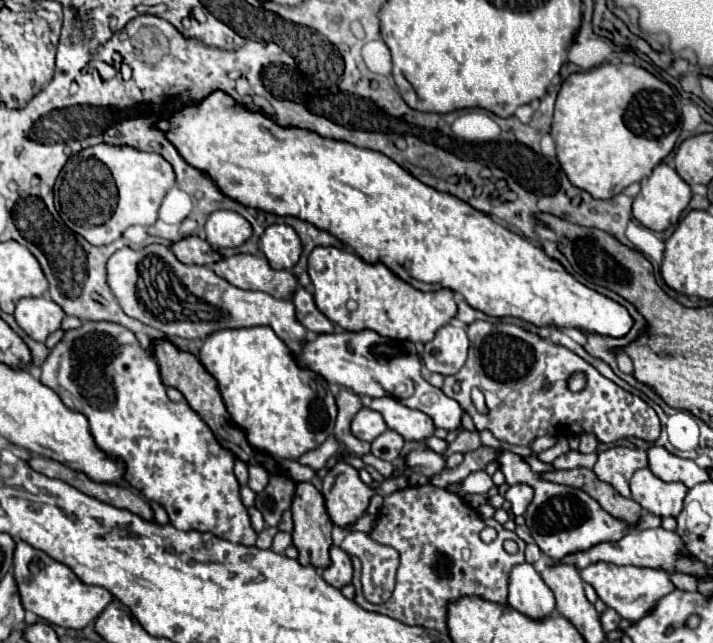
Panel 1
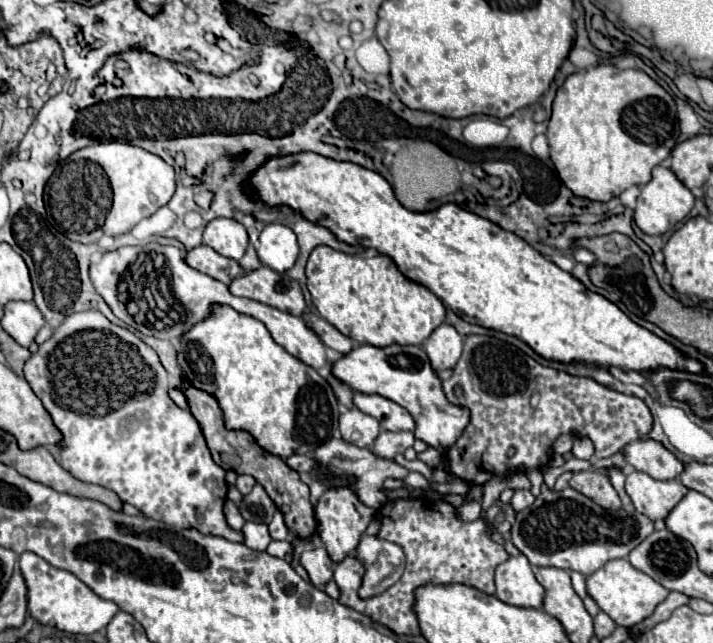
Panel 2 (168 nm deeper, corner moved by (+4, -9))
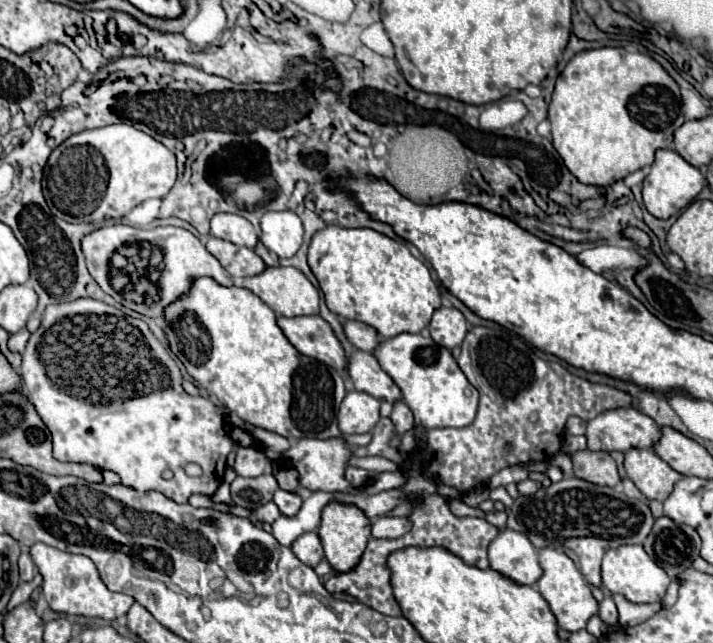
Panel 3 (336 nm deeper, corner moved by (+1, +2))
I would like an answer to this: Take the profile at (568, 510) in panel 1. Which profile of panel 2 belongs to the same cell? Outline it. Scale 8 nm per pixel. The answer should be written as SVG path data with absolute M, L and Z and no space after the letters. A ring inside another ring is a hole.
M543 488L533 506L517 514L517 522L511 528L511 540L533 566L569 566L569 570L589 576L605 562L625 558L651 532L653 522L639 512L609 512L573 488L561 492Z

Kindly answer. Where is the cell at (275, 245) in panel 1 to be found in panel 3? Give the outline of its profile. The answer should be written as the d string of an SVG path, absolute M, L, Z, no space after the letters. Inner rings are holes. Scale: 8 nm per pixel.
M268 211L260 219L264 247L278 257L292 257L302 245L302 221L294 211Z

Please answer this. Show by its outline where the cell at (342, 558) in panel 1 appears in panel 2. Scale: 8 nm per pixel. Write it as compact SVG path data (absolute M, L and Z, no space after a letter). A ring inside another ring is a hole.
M317 536L303 542L301 566L307 570L309 580L317 588L323 588L333 578L333 560L329 558L323 542Z

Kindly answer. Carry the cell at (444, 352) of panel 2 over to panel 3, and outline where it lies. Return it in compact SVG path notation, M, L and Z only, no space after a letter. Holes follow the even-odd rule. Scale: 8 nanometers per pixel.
M440 307L434 311L428 329L438 345L452 349L464 341L468 333L468 321L456 307Z

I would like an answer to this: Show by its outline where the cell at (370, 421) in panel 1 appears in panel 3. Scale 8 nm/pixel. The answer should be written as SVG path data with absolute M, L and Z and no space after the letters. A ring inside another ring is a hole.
M362 391L346 393L340 411L338 425L342 433L370 433L380 419L380 401Z

